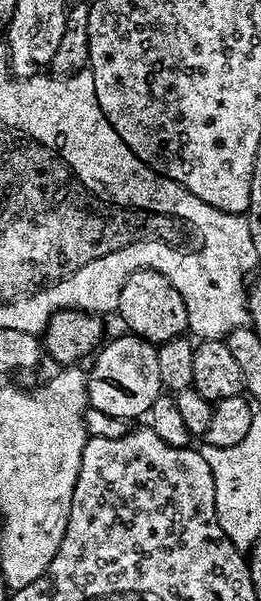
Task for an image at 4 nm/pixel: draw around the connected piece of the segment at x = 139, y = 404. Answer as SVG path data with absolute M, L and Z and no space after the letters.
M124 332L121 338L107 342L99 347L98 353L91 359L92 371L89 369L86 374L89 407L106 412L106 416L118 416L125 420L140 418L155 404L156 397L162 394L156 346L131 332Z

